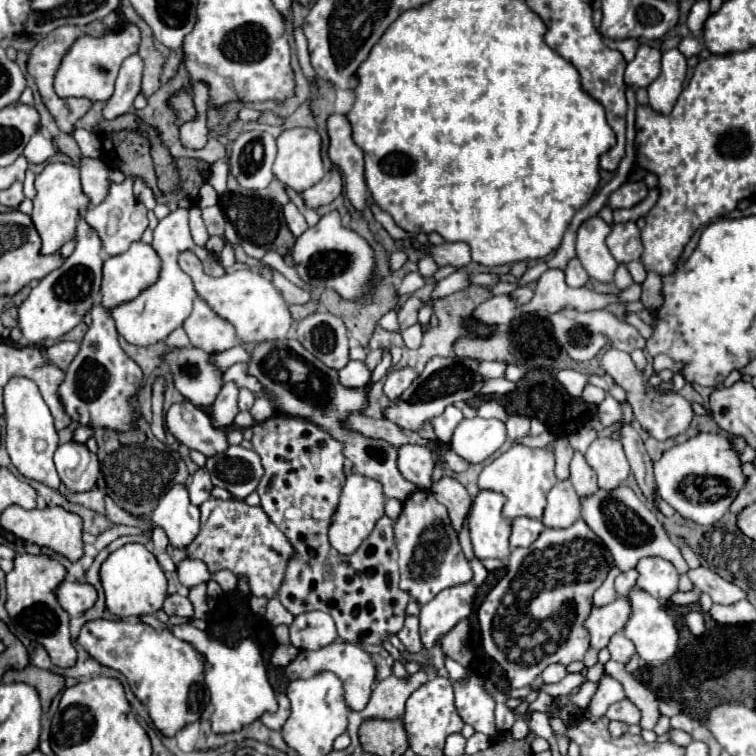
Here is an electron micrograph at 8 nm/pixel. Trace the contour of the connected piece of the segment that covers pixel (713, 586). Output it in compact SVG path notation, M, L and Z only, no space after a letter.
M706 567L690 569L688 577L694 583L694 587L698 591L702 591L702 593L708 593L714 603L732 605L732 603L736 603L736 601L740 601L740 599L746 597L746 593L740 587L736 587L734 583L722 579L720 575L716 575L714 571L710 571Z

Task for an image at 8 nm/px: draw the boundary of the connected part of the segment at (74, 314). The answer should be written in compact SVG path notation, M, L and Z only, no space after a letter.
M80 217L76 225L76 249L74 253L62 263L60 269L46 275L28 295L28 299L20 305L18 311L18 327L24 335L24 341L30 345L38 345L44 339L58 339L76 327L84 313L92 309L98 301L100 281L102 281L102 243L96 231Z

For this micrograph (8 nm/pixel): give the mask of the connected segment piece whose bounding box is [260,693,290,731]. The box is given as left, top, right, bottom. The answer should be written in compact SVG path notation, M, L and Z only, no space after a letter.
M280 693L276 699L278 699L278 711L260 717L260 721L262 721L268 729L272 729L272 731L280 731L282 725L286 723L286 719L290 717L290 701L288 701L288 697L286 697L284 693Z

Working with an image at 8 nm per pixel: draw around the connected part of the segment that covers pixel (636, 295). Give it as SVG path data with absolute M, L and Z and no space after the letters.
M548 269L536 281L536 293L528 305L522 305L526 313L552 313L560 311L560 307L572 307L580 311L590 309L604 309L614 301L638 301L642 297L642 285L632 283L628 289L620 291L618 295L610 293L596 293L588 289L572 289L564 283L562 269Z

